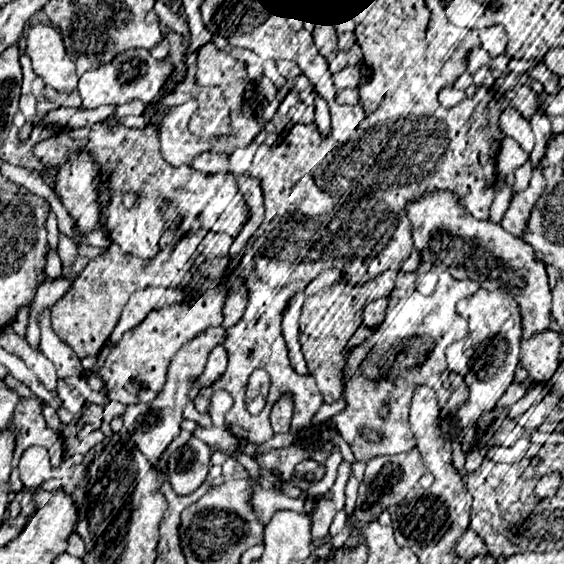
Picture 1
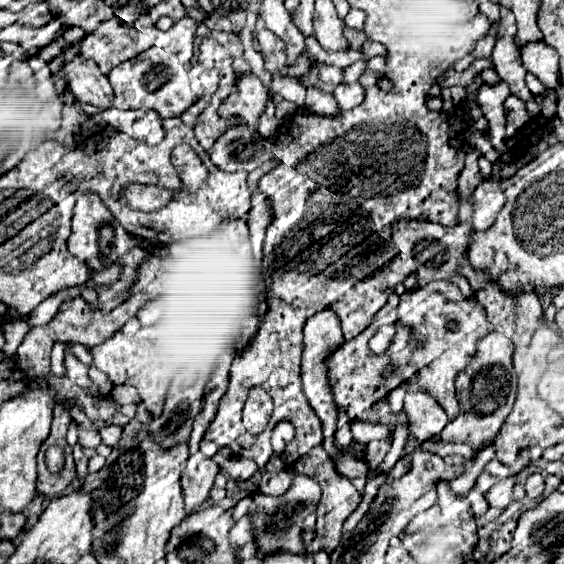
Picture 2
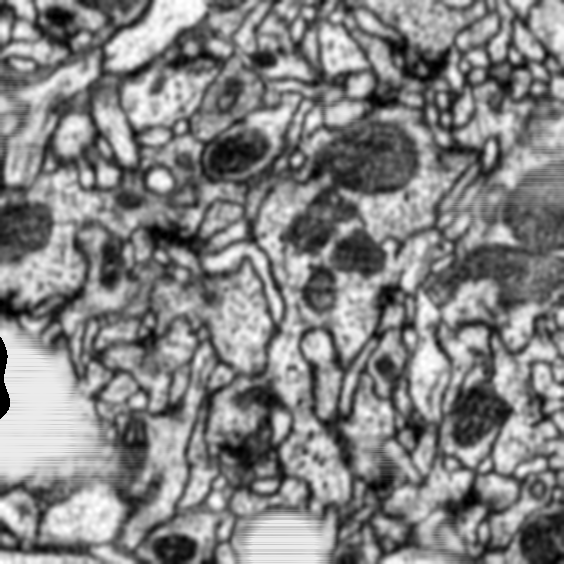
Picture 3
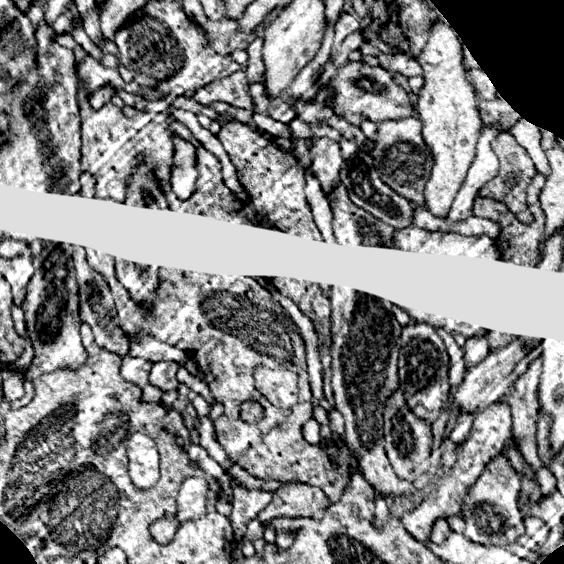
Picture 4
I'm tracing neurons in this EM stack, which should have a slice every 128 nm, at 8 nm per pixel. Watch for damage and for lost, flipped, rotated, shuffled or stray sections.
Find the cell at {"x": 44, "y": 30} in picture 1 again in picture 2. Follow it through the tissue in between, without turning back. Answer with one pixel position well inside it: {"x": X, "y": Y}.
{"x": 90, "y": 85}

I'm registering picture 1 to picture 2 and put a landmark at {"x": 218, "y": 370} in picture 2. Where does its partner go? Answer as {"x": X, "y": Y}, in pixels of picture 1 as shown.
{"x": 215, "y": 347}

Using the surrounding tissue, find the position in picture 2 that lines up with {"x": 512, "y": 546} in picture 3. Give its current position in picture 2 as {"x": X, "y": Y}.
{"x": 513, "y": 542}

